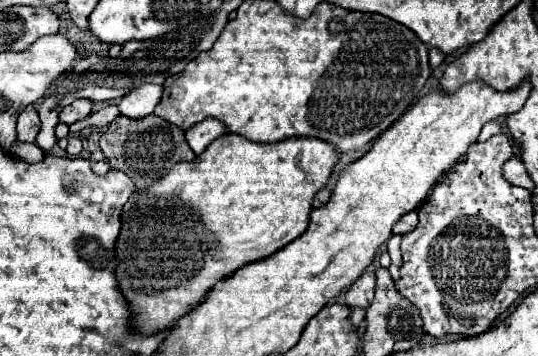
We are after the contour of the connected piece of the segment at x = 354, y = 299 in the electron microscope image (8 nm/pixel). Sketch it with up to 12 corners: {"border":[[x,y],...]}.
{"border":[[365,271],[345,293],[349,307],[369,307],[375,273]]}

